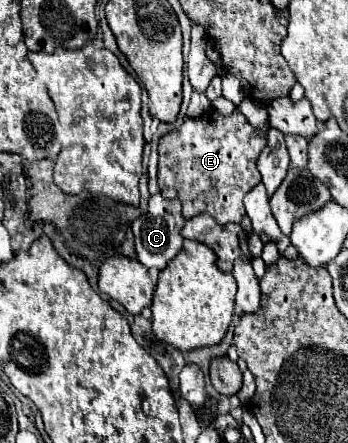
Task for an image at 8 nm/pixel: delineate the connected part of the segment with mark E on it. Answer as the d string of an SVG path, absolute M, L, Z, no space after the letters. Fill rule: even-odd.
M207 109L197 119L185 119L177 131L169 131L159 139L159 189L165 199L179 199L183 205L183 217L191 219L199 213L207 213L217 219L219 225L239 223L245 215L243 197L261 183L261 175L255 167L259 153L265 147L265 135L249 125L241 111L221 115L215 109Z

